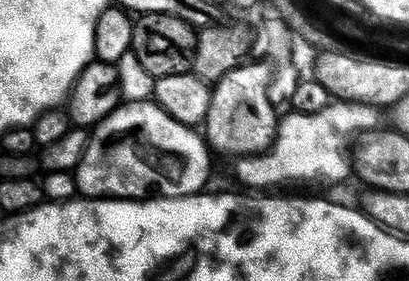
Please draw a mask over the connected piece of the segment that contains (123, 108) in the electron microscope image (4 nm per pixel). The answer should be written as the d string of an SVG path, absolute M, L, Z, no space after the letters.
M153 101L127 102L125 105L119 105L104 122L93 128L86 144L86 152L76 168L77 190L88 199L129 199L131 201L145 201L151 197L183 199L189 195L200 195L207 190L206 182L210 179L210 155L212 156L212 151L207 140L195 128L186 127L180 121L176 121L157 103Z

